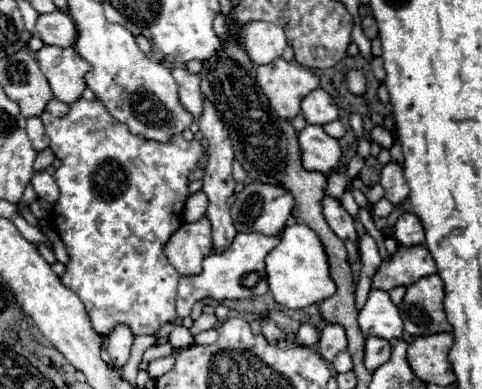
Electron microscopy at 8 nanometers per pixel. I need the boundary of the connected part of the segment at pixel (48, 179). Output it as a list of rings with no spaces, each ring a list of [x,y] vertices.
[[[47,170],[35,172],[33,178],[31,178],[31,184],[33,184],[35,192],[39,194],[39,198],[43,198],[45,202],[55,204],[55,200],[59,198],[59,188],[57,188],[53,176],[51,176]]]

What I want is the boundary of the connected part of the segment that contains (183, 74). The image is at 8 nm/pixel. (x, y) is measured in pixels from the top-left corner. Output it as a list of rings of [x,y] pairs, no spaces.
[[[173,68],[171,70],[177,84],[179,84],[179,100],[181,106],[193,114],[195,120],[199,120],[199,116],[203,114],[203,92],[199,88],[199,76],[187,72],[185,68]]]

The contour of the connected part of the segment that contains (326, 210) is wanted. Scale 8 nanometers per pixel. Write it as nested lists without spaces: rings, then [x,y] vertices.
[[[327,192],[321,198],[321,208],[323,208],[323,216],[327,220],[327,224],[331,226],[331,230],[341,238],[349,238],[349,240],[357,240],[355,234],[355,222],[353,218],[347,214],[347,210],[341,206],[341,200],[329,196]]]

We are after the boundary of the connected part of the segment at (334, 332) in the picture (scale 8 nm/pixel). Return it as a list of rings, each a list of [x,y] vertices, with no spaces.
[[[327,324],[319,338],[319,354],[325,360],[333,360],[341,350],[347,350],[347,336],[339,324]]]

